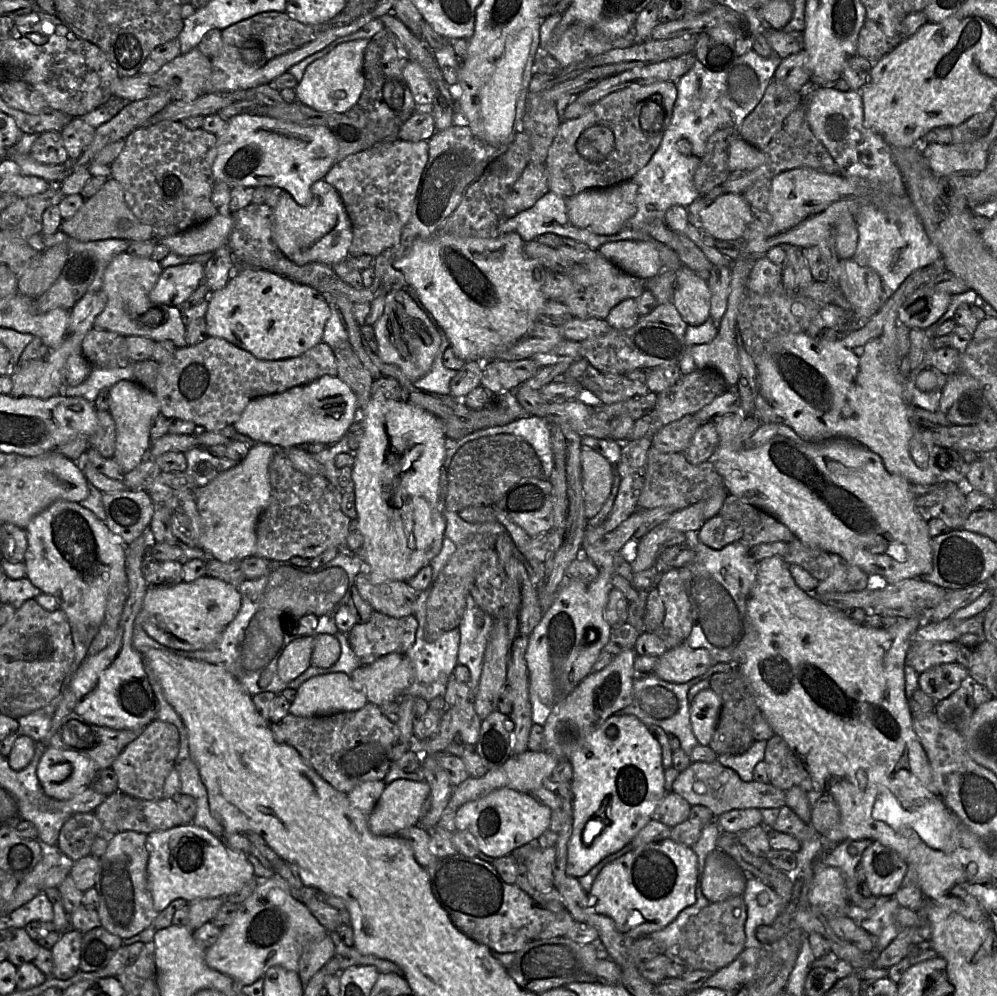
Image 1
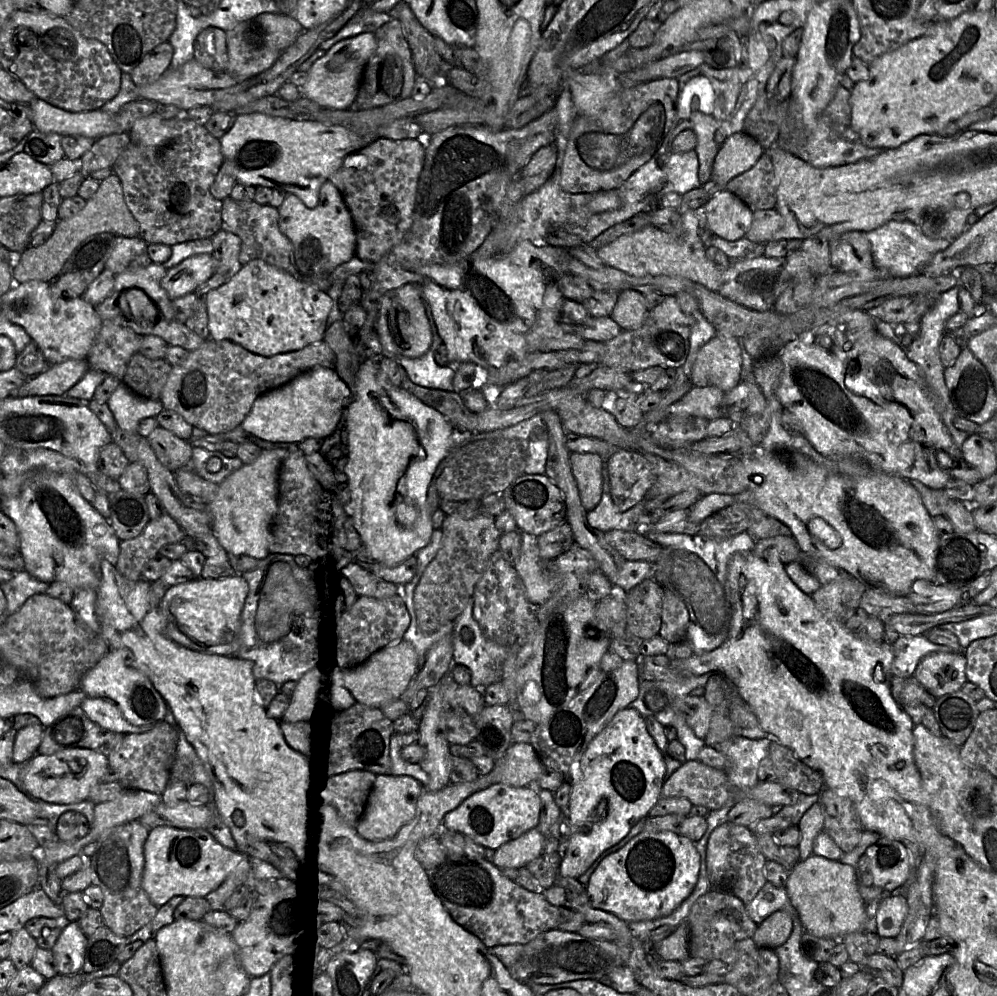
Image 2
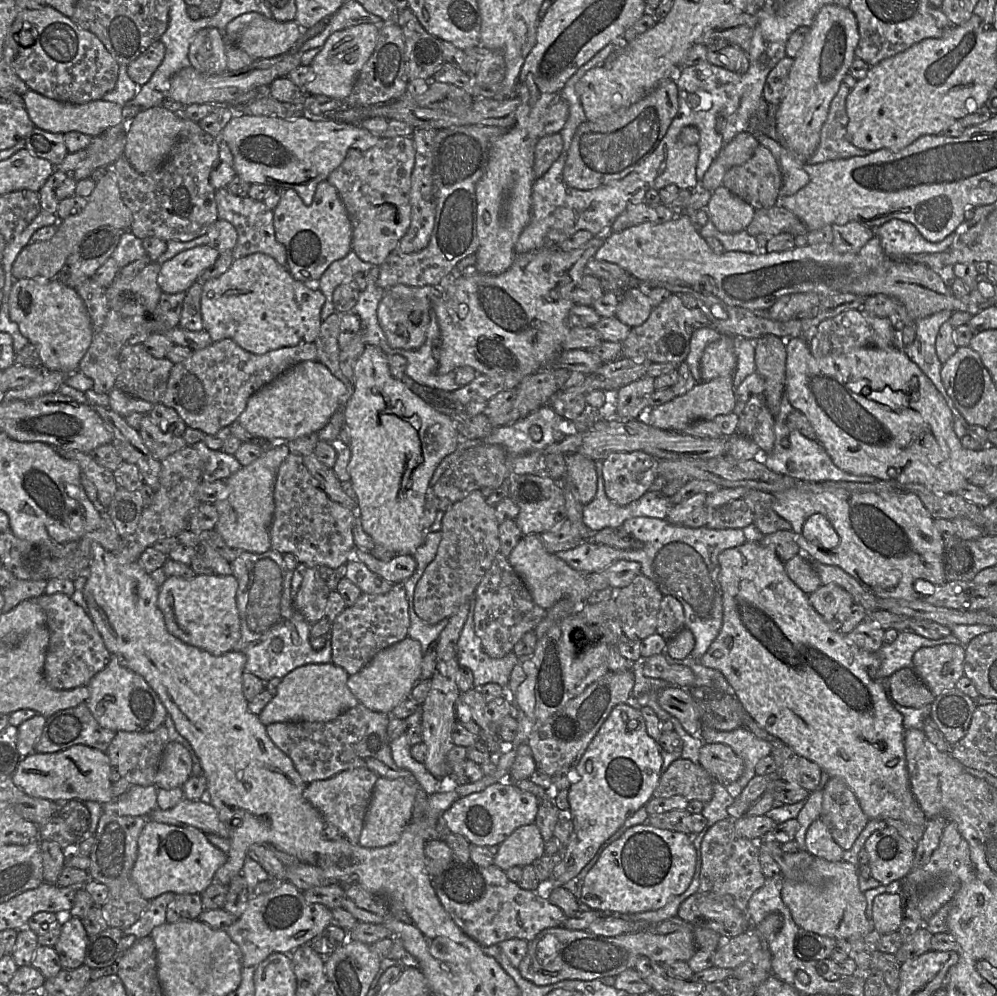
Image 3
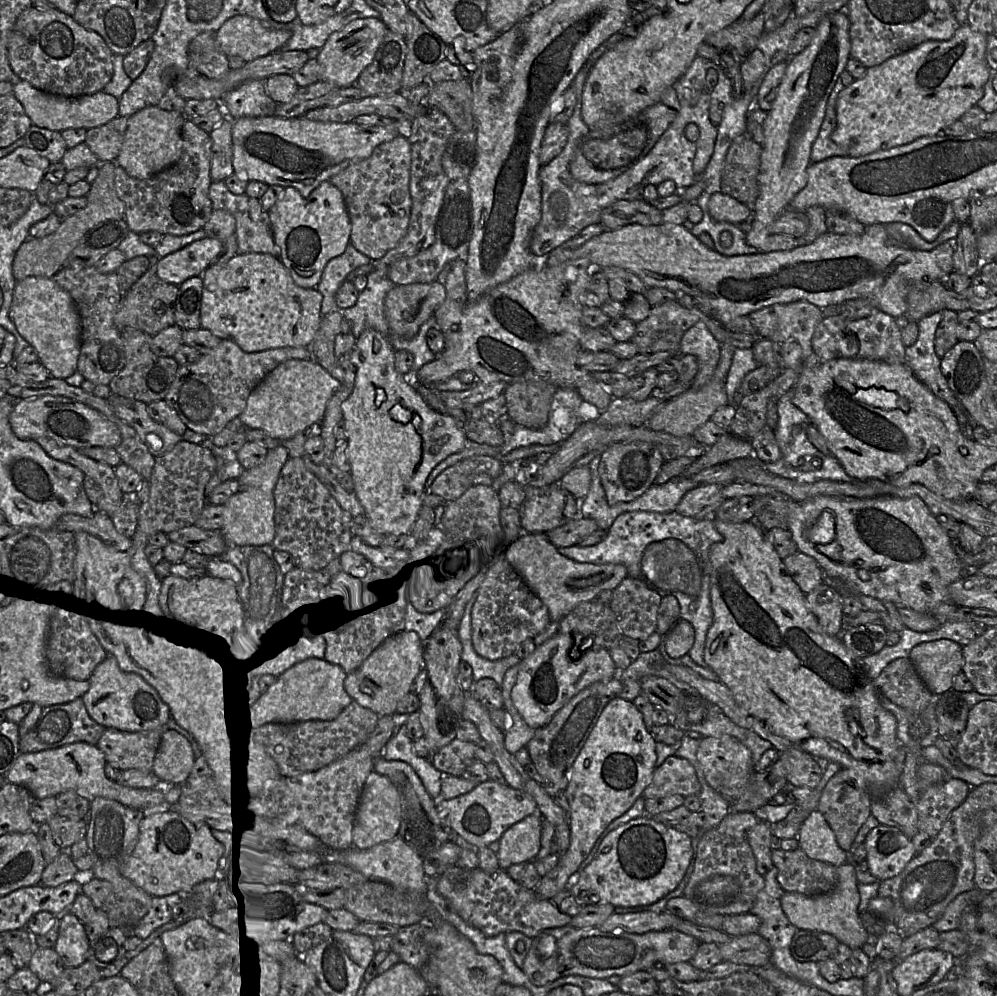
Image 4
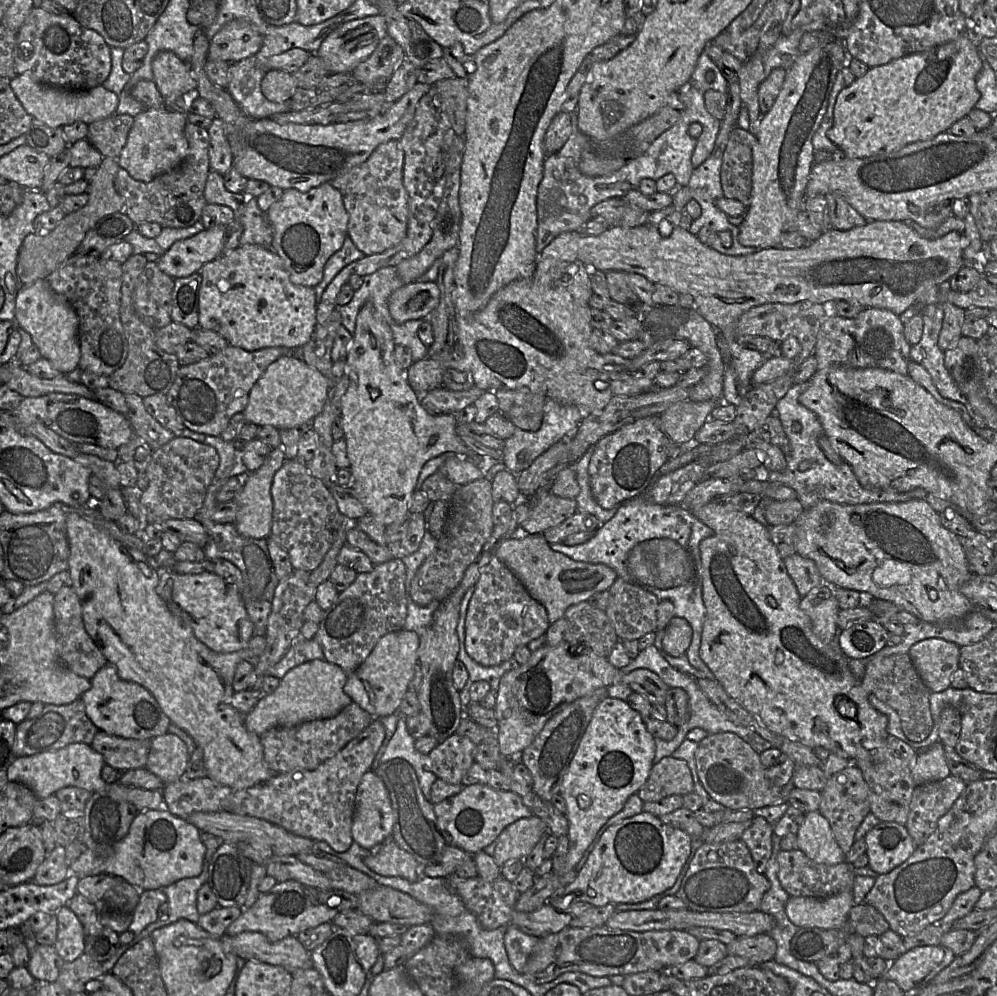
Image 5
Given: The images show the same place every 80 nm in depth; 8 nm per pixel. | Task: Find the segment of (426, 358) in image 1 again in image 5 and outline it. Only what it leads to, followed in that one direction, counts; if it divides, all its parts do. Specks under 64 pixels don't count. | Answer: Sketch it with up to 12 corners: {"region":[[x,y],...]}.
{"region":[[436,281],[395,290],[388,309],[397,323],[427,319],[440,302]]}

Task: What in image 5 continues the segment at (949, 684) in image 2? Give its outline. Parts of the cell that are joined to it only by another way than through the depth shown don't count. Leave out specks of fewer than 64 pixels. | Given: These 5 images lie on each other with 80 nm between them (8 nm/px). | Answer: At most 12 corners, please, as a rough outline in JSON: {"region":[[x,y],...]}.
{"region":[[921,640],[908,655],[931,692],[949,688],[960,647]]}

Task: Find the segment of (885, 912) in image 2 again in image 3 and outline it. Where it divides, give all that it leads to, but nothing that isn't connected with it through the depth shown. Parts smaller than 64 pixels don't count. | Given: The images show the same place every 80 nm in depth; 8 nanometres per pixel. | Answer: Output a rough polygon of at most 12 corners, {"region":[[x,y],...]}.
{"region":[[879,894],[872,905],[874,929],[898,931],[903,895]]}

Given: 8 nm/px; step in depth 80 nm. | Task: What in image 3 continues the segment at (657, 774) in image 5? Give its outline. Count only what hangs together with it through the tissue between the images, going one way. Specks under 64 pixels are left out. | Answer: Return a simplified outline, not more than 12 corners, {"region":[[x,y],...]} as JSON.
{"region":[[688,759],[662,773],[654,798],[709,802],[714,779]]}

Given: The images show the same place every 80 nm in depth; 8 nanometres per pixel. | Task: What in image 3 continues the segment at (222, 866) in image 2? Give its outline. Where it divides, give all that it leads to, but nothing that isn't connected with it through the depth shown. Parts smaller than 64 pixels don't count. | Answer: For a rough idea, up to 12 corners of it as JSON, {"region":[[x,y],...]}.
{"region":[[147,819],[131,876],[148,901],[200,895],[227,854]]}

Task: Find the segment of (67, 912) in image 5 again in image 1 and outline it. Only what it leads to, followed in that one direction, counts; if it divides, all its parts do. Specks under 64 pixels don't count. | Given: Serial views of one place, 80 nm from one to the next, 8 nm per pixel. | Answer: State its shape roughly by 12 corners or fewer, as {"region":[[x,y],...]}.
{"region":[[61,933],[51,949],[52,977],[67,980],[80,971],[83,934]]}

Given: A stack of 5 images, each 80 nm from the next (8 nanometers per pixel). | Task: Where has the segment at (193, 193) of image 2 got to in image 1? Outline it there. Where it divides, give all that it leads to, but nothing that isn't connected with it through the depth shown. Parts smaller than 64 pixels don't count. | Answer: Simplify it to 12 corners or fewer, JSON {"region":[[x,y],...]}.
{"region":[[142,126],[110,165],[159,240],[219,213],[216,135]]}

